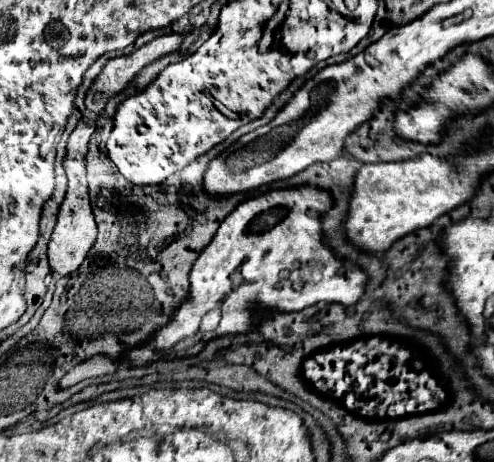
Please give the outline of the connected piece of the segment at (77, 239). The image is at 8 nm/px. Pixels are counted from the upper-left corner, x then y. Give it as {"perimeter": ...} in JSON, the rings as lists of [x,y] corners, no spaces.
{"perimeter":[[[70,144],[70,152],[64,158],[64,170],[68,174],[68,190],[66,190],[66,198],[60,206],[56,226],[54,226],[50,244],[48,244],[48,264],[50,264],[50,272],[54,276],[72,274],[84,262],[88,250],[96,242],[96,222],[92,216],[92,206],[90,206],[90,196],[88,196],[84,158],[86,158],[86,146]]]}

